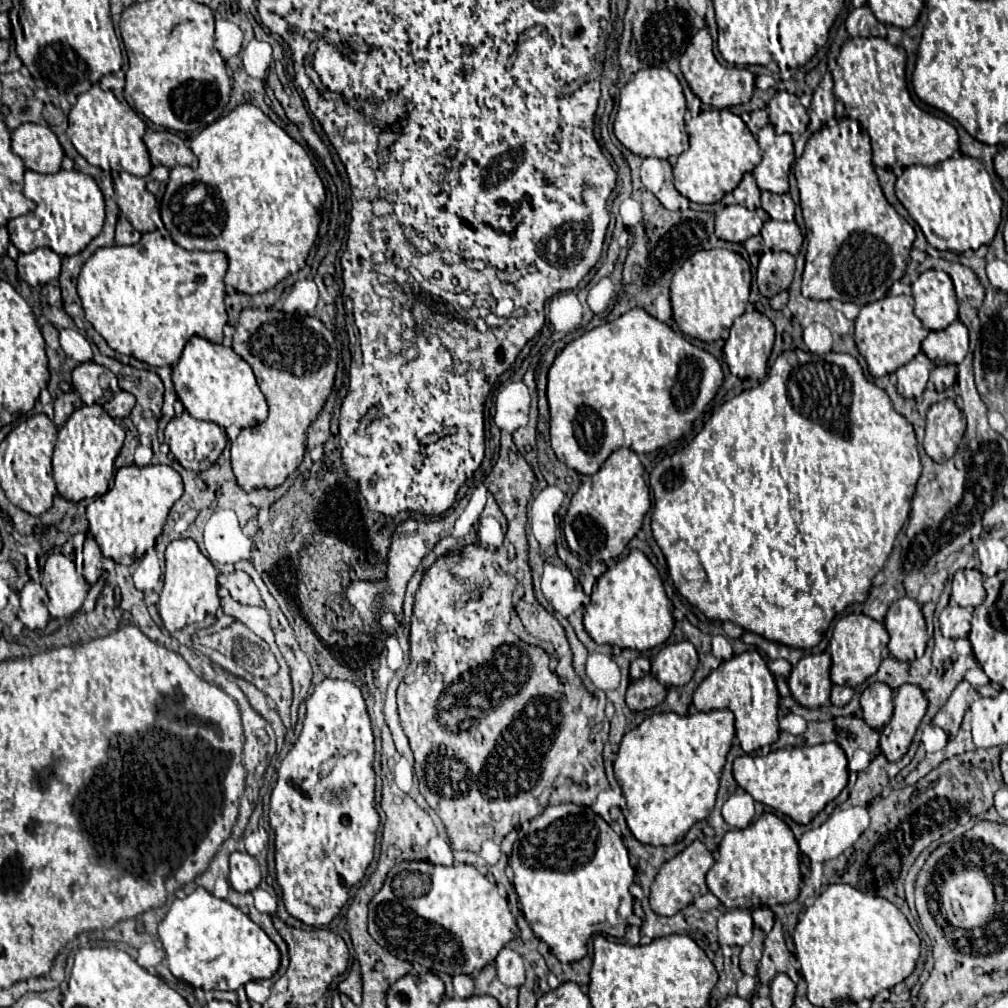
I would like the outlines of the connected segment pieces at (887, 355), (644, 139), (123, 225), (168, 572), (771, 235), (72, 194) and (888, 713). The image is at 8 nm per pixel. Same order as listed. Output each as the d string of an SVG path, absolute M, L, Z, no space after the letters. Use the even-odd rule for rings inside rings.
M902 294L886 296L884 300L872 302L860 310L860 316L856 318L856 346L858 350L862 350L862 356L868 364L868 372L872 378L896 372L896 368L908 364L920 352L920 344L928 336L928 332L922 328L912 308L914 298Z
M646 68L636 72L620 92L618 114L614 120L614 134L622 146L640 158L660 158L675 164L688 148L688 134L684 130L686 100L678 78L666 68Z
M120 216L118 224L116 224L116 244L136 244L140 240L140 236L142 234L136 232L124 216Z
M190 538L170 542L166 548L164 588L160 592L160 602L158 602L158 612L164 628L172 634L188 624L198 624L208 614L214 614L218 606L220 606L218 572L212 566L212 562L200 552L198 544Z
M768 220L762 228L762 238L764 244L774 250L774 252L790 252L798 254L802 248L804 238L796 222L778 222L778 220Z
M26 170L24 196L36 202L36 208L26 216L8 222L10 240L20 252L36 248L52 248L60 256L76 256L90 244L104 224L104 194L92 176L76 170L60 170L56 174L38 174Z
M870 684L860 698L860 706L862 706L862 714L864 714L864 722L870 728L882 730L888 720L892 718L892 696L894 692L886 686L886 684Z

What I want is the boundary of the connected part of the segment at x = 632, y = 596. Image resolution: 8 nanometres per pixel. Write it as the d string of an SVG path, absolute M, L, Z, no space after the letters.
M632 550L596 580L592 602L584 612L584 628L596 644L610 644L638 652L652 650L668 640L674 628L672 604L666 598L658 570L640 550Z

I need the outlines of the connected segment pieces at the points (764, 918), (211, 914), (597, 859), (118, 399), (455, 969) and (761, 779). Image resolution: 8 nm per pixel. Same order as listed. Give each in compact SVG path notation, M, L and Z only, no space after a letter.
M758 908L752 912L752 918L754 918L754 924L760 926L764 932L770 932L772 926L774 926L774 914L770 908Z
M196 888L186 898L176 898L158 926L170 972L202 990L238 990L252 980L270 978L280 966L280 952L266 932L240 908Z
M564 802L548 806L540 816L532 818L518 830L518 840L510 856L512 884L518 894L520 910L534 934L548 944L552 954L560 962L576 962L586 956L586 944L590 936L606 934L622 938L632 916L632 894L628 892L634 882L636 870L630 864L628 850L618 832L604 822L602 816L594 814L588 806Z
M120 392L120 394L116 394L110 402L106 402L104 404L104 410L108 412L108 416L112 416L114 420L120 420L120 418L124 418L124 416L128 416L130 412L132 412L132 408L134 408L134 396L130 394L130 392Z
M400 862L388 872L384 886L368 902L368 934L392 956L420 964L438 976L448 974L454 978L460 974L478 974L484 966L494 962L498 952L518 933L508 900L498 892L494 882L470 864L436 866L430 862Z
M818 744L774 750L768 756L740 756L734 760L734 780L756 802L792 818L798 824L810 824L812 818L832 802L848 784L846 754L838 744Z

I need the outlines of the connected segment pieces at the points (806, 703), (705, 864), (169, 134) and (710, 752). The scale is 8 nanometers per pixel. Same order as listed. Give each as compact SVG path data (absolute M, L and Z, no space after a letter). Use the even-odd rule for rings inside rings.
M808 654L804 656L794 668L788 678L790 692L794 700L804 708L822 708L824 700L830 698L830 656L822 654Z
M694 840L686 850L682 850L678 856L662 864L660 872L656 874L650 886L650 908L660 916L674 916L676 912L692 904L696 896L708 892L704 878L706 878L706 872L712 868L712 864L714 864L714 858L708 852L708 848L700 840Z
M164 130L164 132L148 132L144 136L144 144L148 148L152 166L192 166L196 168L198 160L194 152L186 146L186 142L175 132Z
M730 710L696 712L692 716L654 714L622 738L614 760L614 774L626 798L626 822L636 840L652 846L676 844L688 834L688 830L696 822L702 822L710 814L716 802L718 780L726 762L726 754L732 746L732 738L734 714Z

